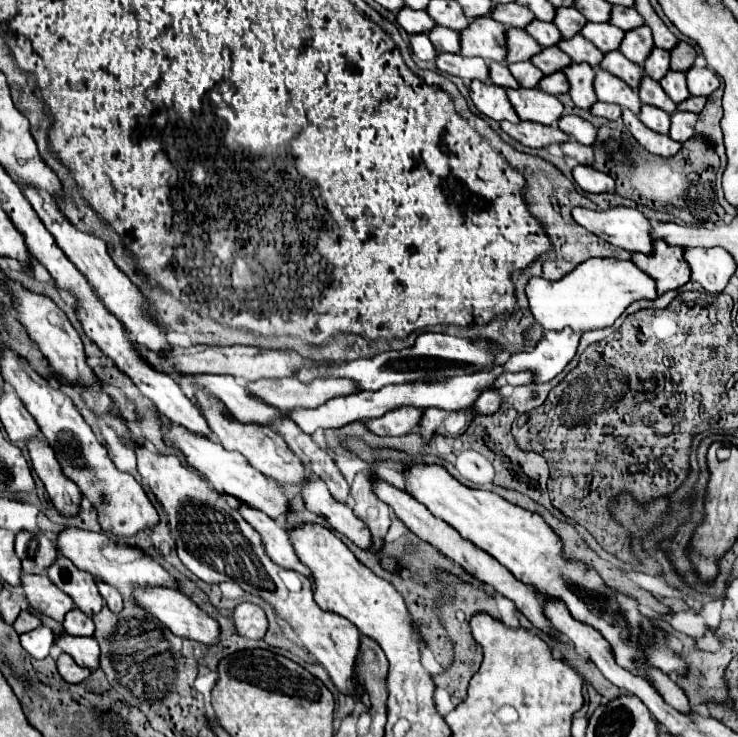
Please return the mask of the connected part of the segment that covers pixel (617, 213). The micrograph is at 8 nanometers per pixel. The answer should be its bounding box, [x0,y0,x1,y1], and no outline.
[571,205,653,255]

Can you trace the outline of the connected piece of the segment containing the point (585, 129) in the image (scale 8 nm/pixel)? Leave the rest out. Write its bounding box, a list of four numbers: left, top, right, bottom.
[557,115,595,145]

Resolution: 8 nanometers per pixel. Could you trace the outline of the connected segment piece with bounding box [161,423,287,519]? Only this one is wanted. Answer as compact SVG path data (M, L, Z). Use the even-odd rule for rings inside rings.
M163 423L161 431L163 431L165 445L175 449L175 451L181 451L181 455L187 461L187 465L191 465L195 471L199 471L203 477L207 477L207 481L211 481L215 491L233 495L233 497L241 499L243 503L249 503L251 507L261 509L263 513L267 513L273 519L277 519L277 517L287 513L287 499L279 491L277 483L273 479L267 479L265 475L261 475L261 471L249 467L247 459L241 457L239 453L227 451L225 447L221 447L221 443L215 443L213 439L209 439L205 435L197 435L197 433L185 429L181 425Z

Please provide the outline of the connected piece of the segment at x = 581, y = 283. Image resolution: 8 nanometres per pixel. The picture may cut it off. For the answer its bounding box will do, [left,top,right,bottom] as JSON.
[525,257,657,335]

